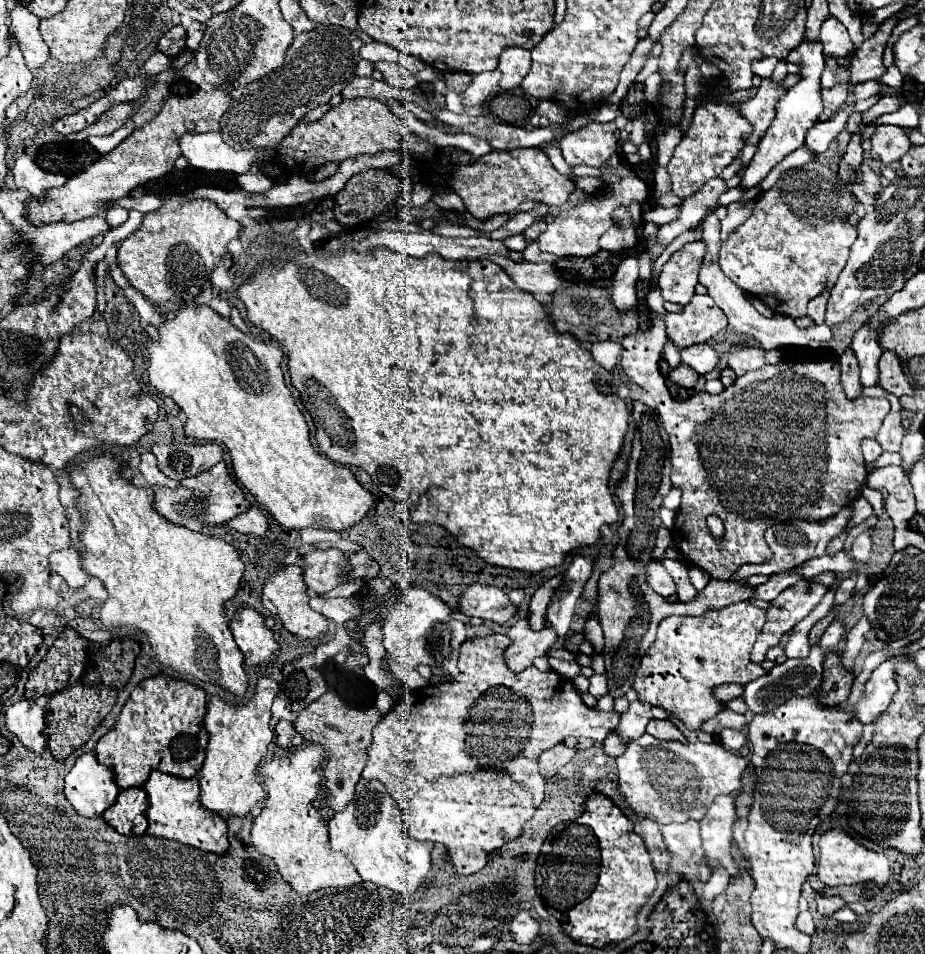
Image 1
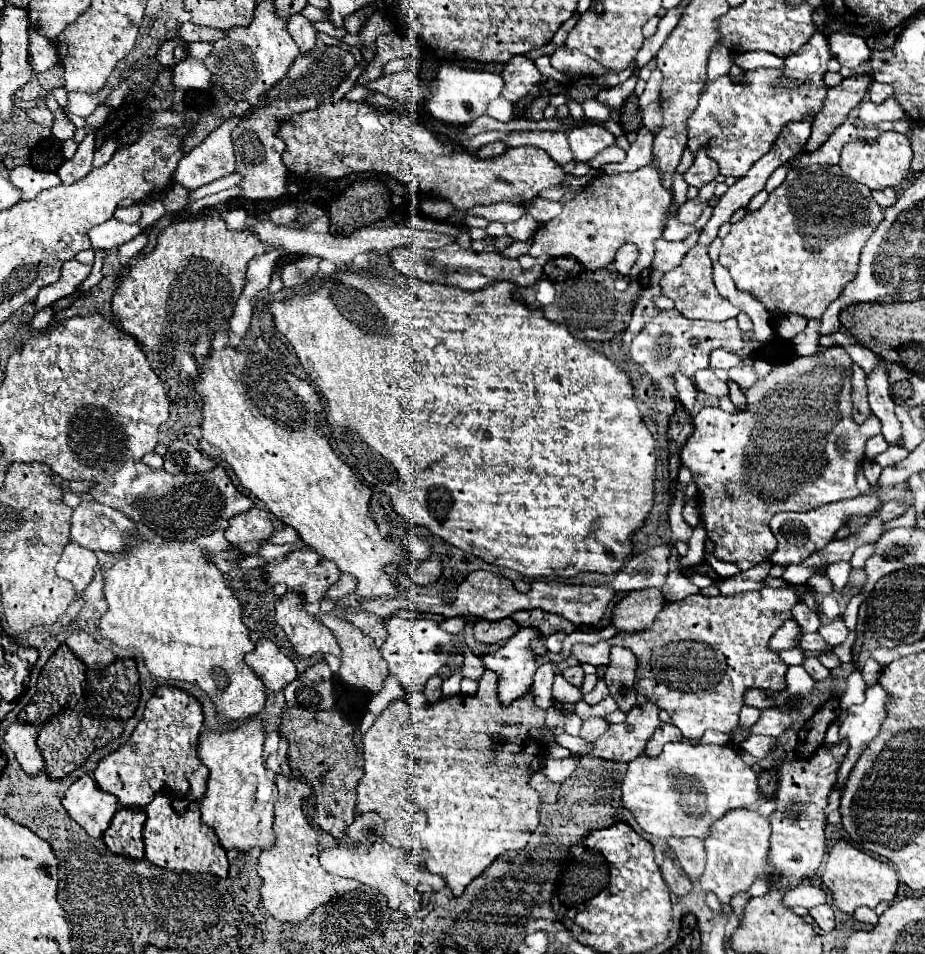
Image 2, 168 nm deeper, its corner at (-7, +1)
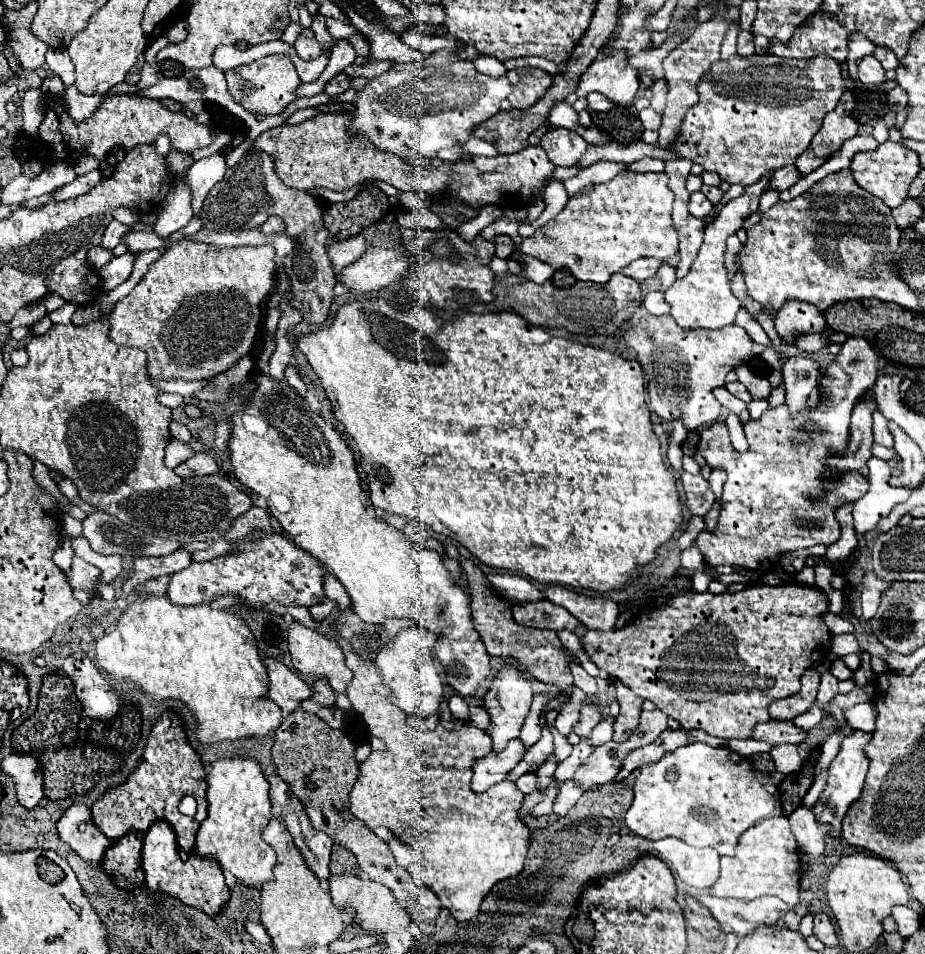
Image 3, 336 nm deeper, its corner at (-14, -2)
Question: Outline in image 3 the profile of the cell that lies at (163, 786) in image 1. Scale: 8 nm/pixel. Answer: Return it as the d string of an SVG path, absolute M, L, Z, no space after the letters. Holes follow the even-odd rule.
M163 819L155 821L143 839L143 871L145 871L145 885L149 887L151 895L157 897L157 891L163 891L171 897L181 899L183 903L205 911L207 915L219 913L221 905L229 899L229 887L223 877L223 869L215 865L215 861L207 861L197 853L189 851L187 861L181 859L177 847L177 835L169 823Z

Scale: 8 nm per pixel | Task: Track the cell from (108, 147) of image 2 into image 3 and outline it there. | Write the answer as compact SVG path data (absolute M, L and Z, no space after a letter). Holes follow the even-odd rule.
M95 169L95 171L87 173L87 175L81 175L81 177L77 177L73 183L57 189L55 199L57 199L57 201L65 201L65 199L69 199L69 197L83 195L83 193L87 193L91 187L95 187L101 179L103 179L103 173L101 173L99 169Z

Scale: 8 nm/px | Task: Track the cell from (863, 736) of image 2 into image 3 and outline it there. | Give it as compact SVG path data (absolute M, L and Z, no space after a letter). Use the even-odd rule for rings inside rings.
M853 731L851 735L847 735L843 739L843 745L841 745L841 751L839 755L835 757L835 761L831 763L829 767L829 779L827 779L827 787L825 791L821 793L819 801L815 803L813 807L813 813L815 813L815 819L819 823L829 823L833 829L831 833L837 837L839 831L841 831L841 819L843 815L847 813L849 805L853 801L859 799L861 795L861 789L863 789L863 783L865 783L865 773L867 773L867 767L869 767L869 757L865 753L865 745L871 741L873 733L865 733L865 731Z

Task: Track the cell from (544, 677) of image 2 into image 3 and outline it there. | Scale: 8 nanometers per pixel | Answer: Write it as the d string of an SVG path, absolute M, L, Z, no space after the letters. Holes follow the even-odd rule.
M552 725L550 731L554 738L554 754L557 757L558 763L564 761L572 752L573 746L568 742L567 738L560 734Z

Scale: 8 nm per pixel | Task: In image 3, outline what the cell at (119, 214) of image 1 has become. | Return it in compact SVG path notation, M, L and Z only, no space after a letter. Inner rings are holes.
M113 219L113 221L107 225L107 229L105 229L101 247L103 247L103 249L109 249L109 251L115 249L115 247L121 243L121 235L127 233L127 231L131 231L131 225L125 225L125 223Z

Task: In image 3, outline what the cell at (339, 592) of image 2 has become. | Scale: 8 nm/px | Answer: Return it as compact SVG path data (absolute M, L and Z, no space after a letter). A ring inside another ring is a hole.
M325 599L325 601L321 601L319 605L313 605L309 611L311 611L311 615L313 615L317 621L323 621L335 607L337 607L337 603L335 603L333 599Z

